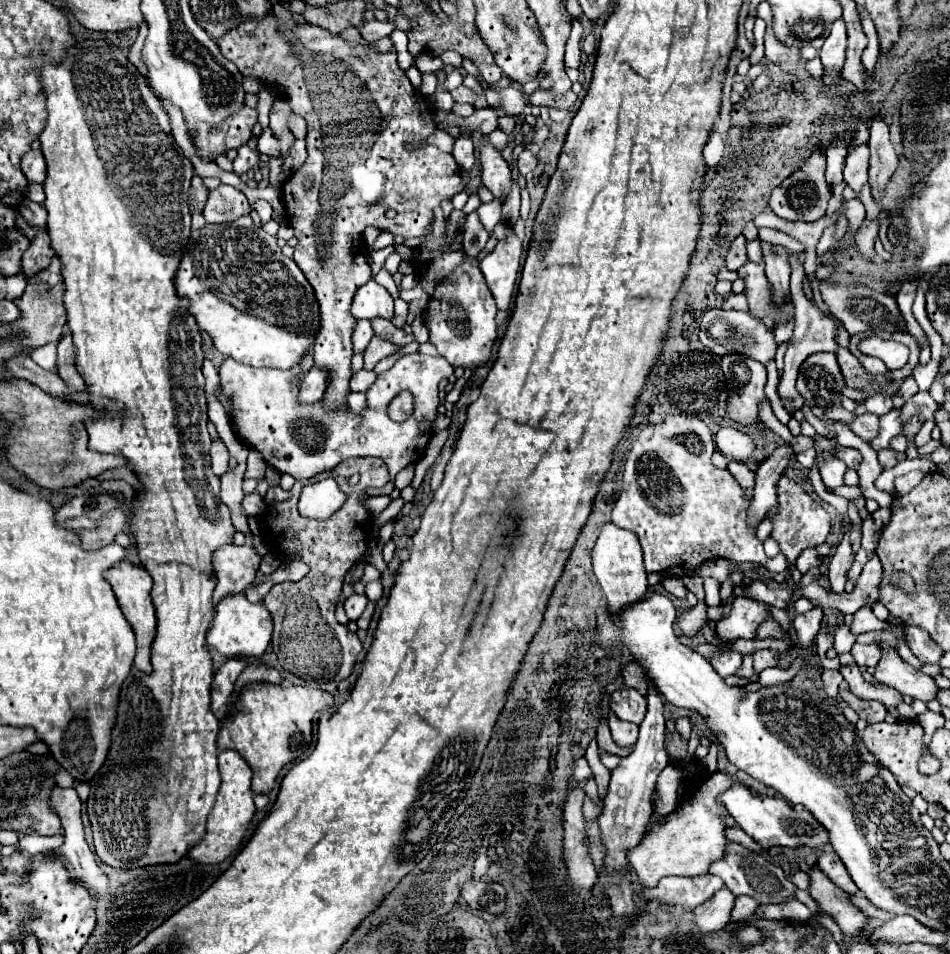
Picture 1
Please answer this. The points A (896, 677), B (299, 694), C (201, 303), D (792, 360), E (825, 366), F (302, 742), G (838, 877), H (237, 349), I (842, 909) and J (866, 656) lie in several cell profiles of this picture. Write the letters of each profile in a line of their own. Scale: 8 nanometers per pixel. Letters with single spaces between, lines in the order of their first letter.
A
B F
C H
D
E
G
I
J

